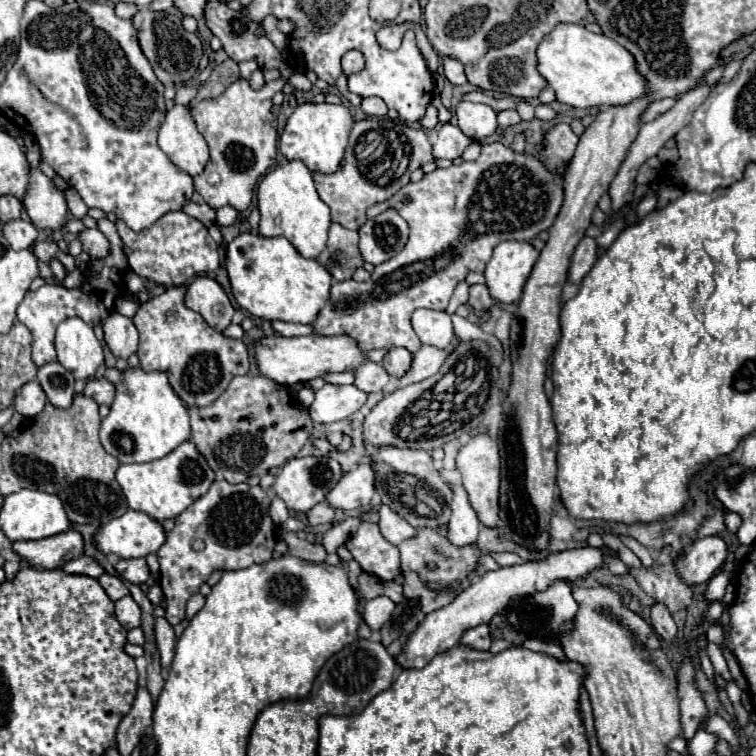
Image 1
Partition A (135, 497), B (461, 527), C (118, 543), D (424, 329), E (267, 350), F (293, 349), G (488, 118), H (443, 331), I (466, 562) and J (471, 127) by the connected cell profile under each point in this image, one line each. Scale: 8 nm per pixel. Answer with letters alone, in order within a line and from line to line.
A
B
C
D H
E F
G J
I

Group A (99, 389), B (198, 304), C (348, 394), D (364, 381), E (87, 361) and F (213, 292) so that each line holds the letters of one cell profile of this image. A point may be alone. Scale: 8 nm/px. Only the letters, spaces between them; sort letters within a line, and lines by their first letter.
A
B F
C
D
E

